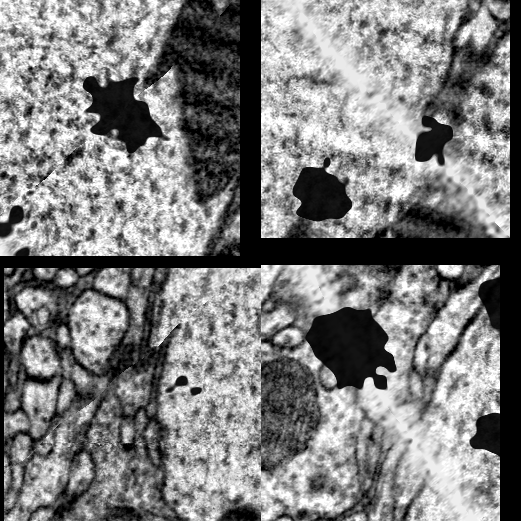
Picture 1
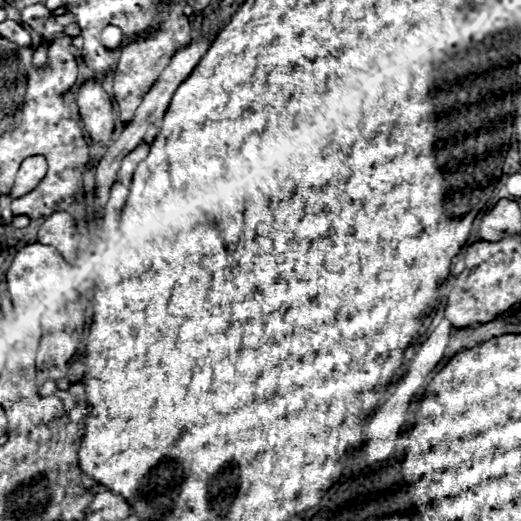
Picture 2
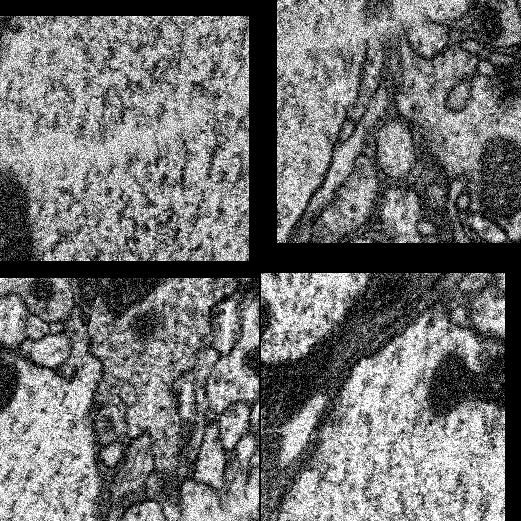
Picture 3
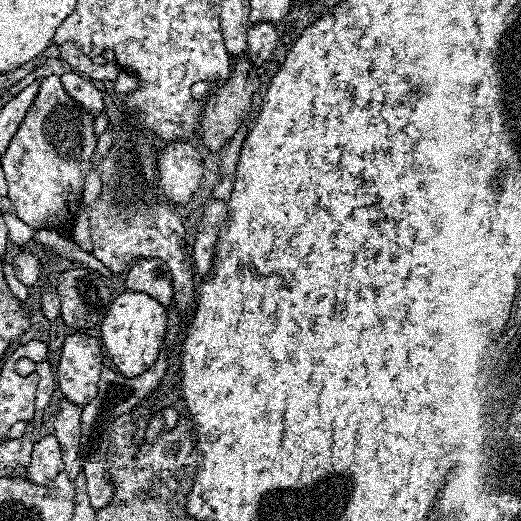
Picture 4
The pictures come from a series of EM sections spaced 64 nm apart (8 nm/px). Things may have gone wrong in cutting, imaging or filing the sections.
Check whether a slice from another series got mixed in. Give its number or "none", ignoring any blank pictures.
none

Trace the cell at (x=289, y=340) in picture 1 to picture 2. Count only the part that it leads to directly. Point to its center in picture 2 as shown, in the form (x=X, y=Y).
(x=10, y=29)

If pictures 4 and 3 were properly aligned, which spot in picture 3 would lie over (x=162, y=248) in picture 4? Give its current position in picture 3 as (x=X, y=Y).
(x=413, y=65)

